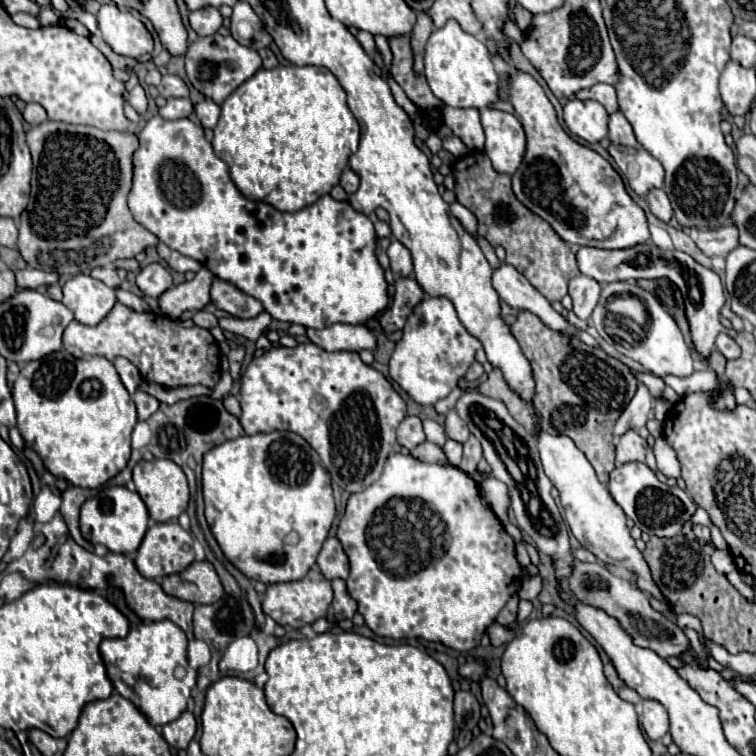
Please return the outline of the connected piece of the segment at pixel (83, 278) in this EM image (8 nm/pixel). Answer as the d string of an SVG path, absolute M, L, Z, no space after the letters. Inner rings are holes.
M75 275L63 285L63 305L75 313L83 325L99 325L117 303L115 289L91 275Z

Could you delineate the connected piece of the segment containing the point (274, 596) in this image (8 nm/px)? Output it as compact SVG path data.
M313 565L311 571L301 581L273 583L273 585L269 585L267 591L265 591L265 599L263 599L263 613L269 615L277 625L301 629L303 625L311 625L317 619L327 617L331 601L333 601L331 583L323 577L321 569L317 565Z

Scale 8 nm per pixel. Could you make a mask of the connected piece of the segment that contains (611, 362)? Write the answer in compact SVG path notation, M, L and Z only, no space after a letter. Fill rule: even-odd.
M521 311L509 329L531 365L535 377L535 397L531 401L523 401L519 393L515 393L507 381L503 381L503 373L499 373L499 369L493 369L487 381L477 387L479 393L503 401L515 421L519 421L519 425L531 433L535 411L541 421L541 429L547 433L571 437L597 471L599 481L607 485L609 473L615 467L613 425L635 395L635 389L639 385L637 379L629 373L627 365L607 355L603 349L587 347L575 337L569 339L551 331L539 321L539 317L529 311Z

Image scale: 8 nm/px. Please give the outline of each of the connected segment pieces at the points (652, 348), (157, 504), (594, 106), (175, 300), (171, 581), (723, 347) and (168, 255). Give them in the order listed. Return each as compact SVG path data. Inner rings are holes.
M631 283L631 291L639 293L641 299L647 301L647 311L651 315L651 327L647 331L647 337L641 341L641 343L635 343L635 345L621 345L621 343L615 343L613 339L607 339L619 353L623 353L625 357L641 363L647 371L659 375L659 377L665 377L665 375L675 375L675 377L689 377L693 375L695 371L695 365L693 365L693 357L691 357L691 349L687 347L685 339L683 339L683 333L679 331L677 323L673 321L673 317L661 307L661 303L651 295L647 293L645 289L639 289L635 283Z
M141 459L133 469L133 483L143 503L149 509L149 517L153 521L175 521L189 503L189 485L187 477L179 465L169 459Z
M569 99L563 107L563 119L569 131L587 143L597 143L607 137L609 113L599 101Z
M203 267L195 279L185 281L181 285L173 285L171 289L167 289L167 293L163 293L159 297L159 307L161 311L171 317L177 319L183 311L199 311L205 305L211 303L211 295L209 295L209 287L211 287L211 279L213 273Z
M195 561L185 571L163 577L161 587L175 599L199 605L211 605L223 595L223 585L209 561Z
M721 333L721 335L717 337L715 345L717 345L717 349L719 349L727 359L737 359L737 357L741 355L739 345L737 345L735 339L731 339L727 333Z
M159 243L157 251L159 251L159 255L169 263L169 267L175 269L175 271L179 271L179 273L187 273L187 271L195 271L195 273L197 273L197 271L203 267L199 261L195 261L195 259L191 259L191 257L185 257L185 255L181 255L179 251L175 251L175 249L171 249L171 247L163 245L163 243Z

